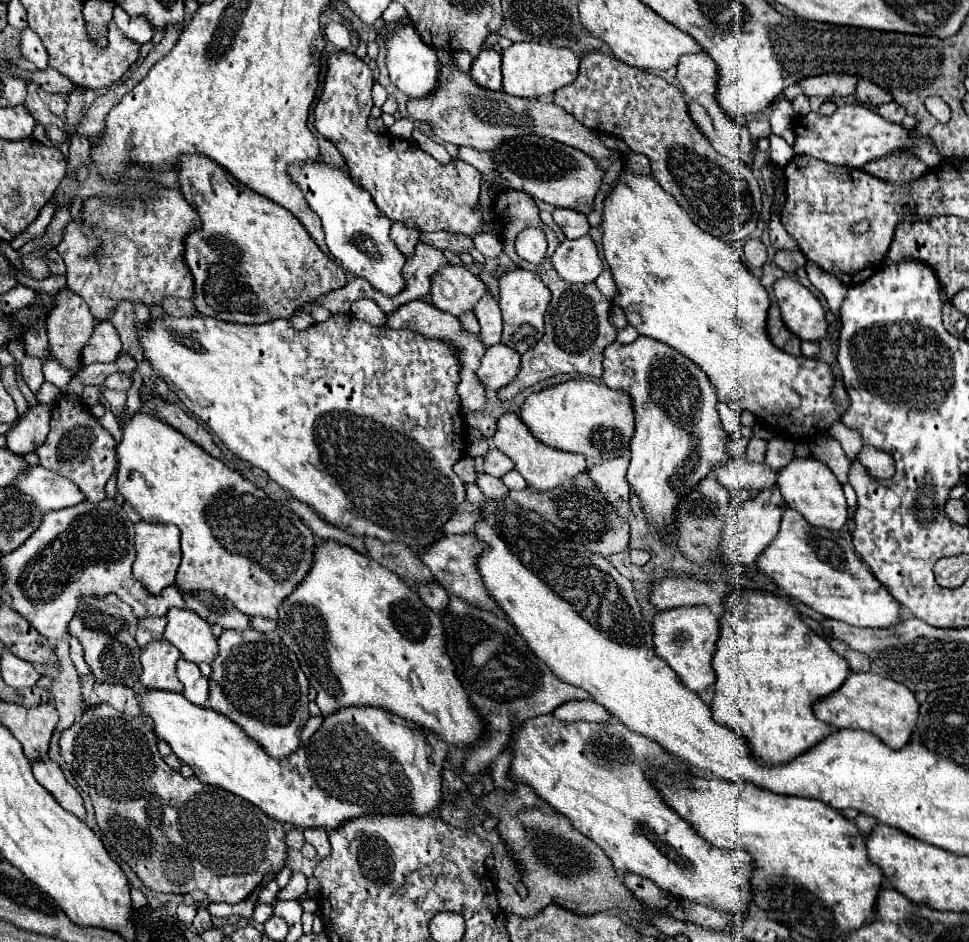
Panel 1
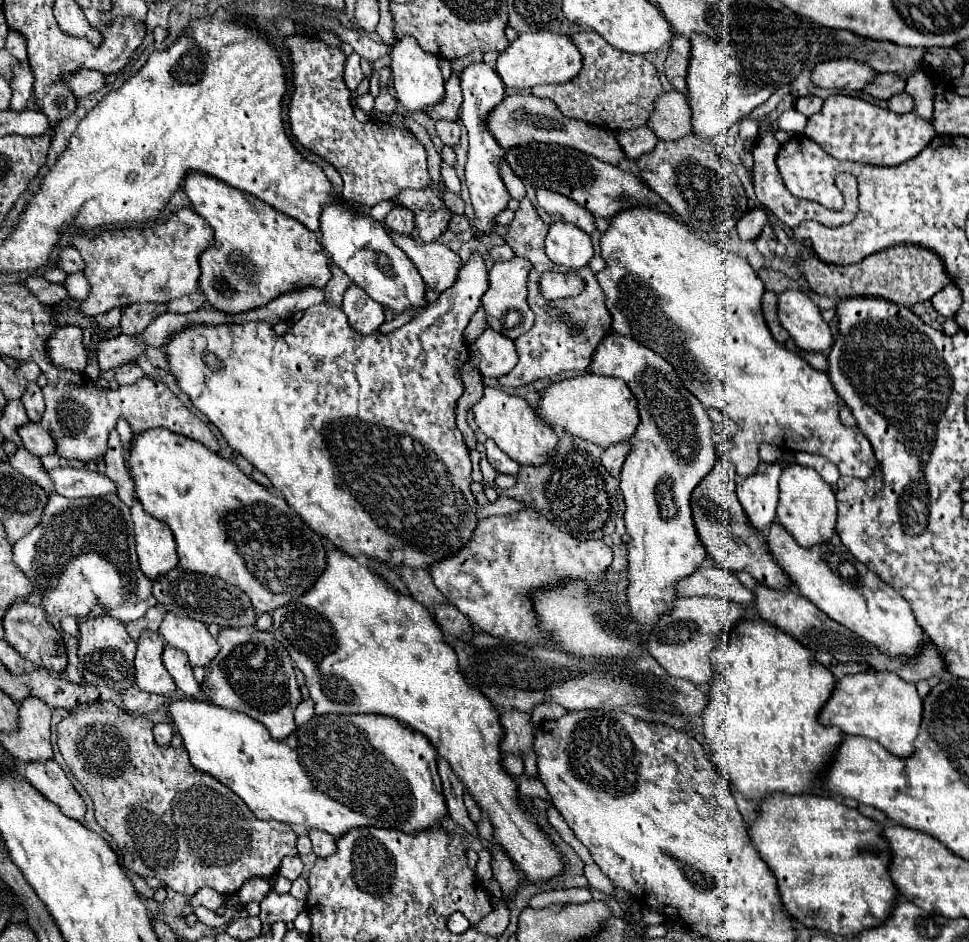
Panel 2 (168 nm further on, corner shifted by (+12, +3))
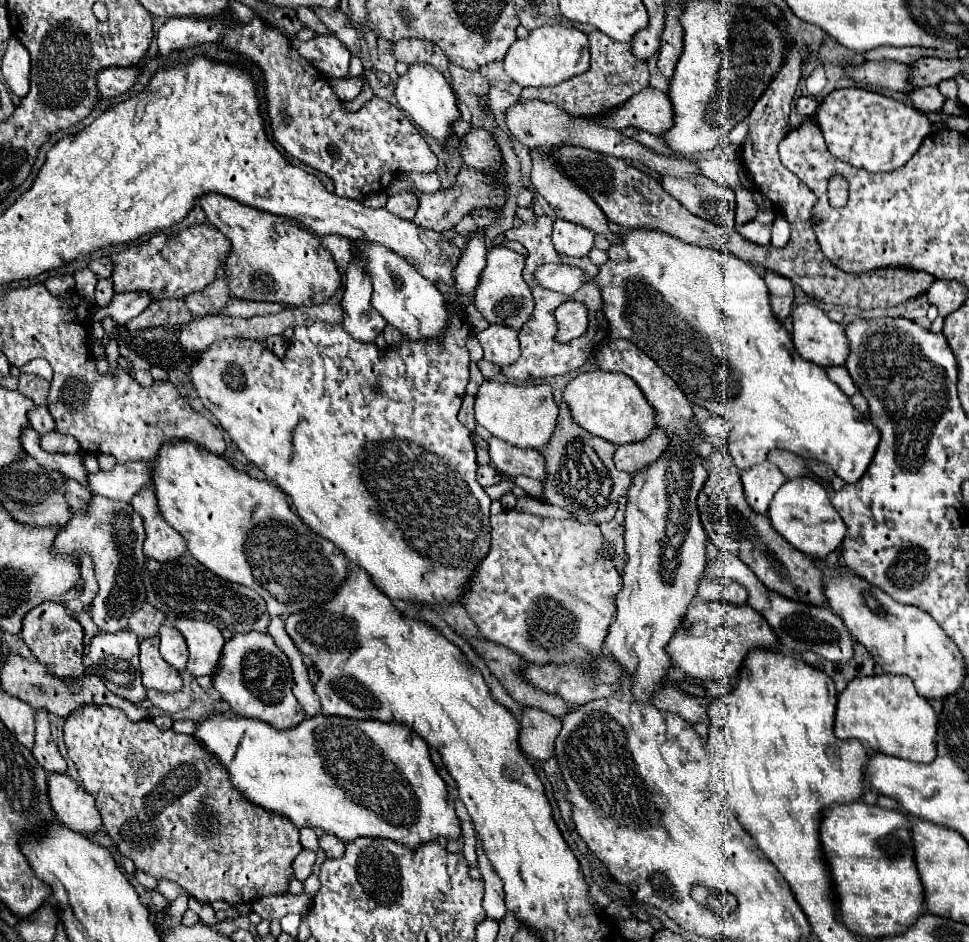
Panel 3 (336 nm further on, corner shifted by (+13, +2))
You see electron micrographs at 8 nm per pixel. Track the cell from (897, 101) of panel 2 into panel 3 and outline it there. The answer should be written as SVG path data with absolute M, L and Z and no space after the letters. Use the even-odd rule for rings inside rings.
M936 86L932 88L918 88L910 94L906 94L906 98L912 102L914 108L926 112L926 110L940 110L944 104L944 96L938 92Z

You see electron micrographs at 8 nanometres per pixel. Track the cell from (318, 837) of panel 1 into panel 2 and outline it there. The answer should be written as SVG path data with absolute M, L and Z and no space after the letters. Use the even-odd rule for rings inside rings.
M311 829L309 831L309 837L311 837L311 843L313 843L313 851L319 855L319 858L329 857L335 853L335 837L325 833L325 831L319 831L319 829Z

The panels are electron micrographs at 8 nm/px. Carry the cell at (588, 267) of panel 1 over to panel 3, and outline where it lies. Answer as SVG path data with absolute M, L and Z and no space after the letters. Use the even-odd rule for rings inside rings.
M554 220L552 244L564 256L584 258L592 250L594 234L592 230L584 230L584 226L576 226L568 220Z

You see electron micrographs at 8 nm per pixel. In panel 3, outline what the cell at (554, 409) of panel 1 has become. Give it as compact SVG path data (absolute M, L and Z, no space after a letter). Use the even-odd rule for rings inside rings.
M604 370L578 374L562 390L562 400L568 404L570 416L580 428L612 444L638 442L654 430L656 412L644 402L644 394L640 394L640 388L626 374Z

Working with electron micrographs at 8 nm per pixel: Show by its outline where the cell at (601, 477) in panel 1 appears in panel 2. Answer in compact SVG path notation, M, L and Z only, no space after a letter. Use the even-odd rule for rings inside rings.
M617 443L613 447L607 447L603 457L601 457L601 463L605 465L605 469L611 473L611 475L619 475L623 463L625 463L625 457L629 453L631 445L629 443Z

